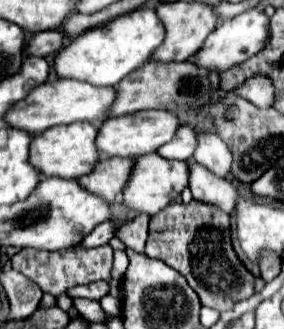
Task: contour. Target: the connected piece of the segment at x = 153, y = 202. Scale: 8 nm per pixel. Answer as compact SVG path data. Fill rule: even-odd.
M141 155L139 159L135 159L135 171L131 171L131 179L123 189L123 205L137 213L155 215L173 201L173 195L179 197L181 191L187 187L187 183L189 183L187 163L169 161L159 155Z

